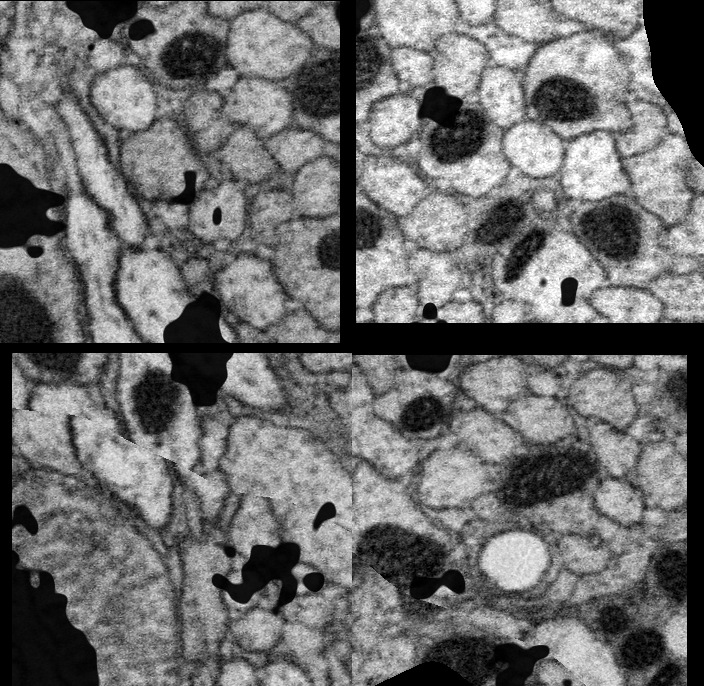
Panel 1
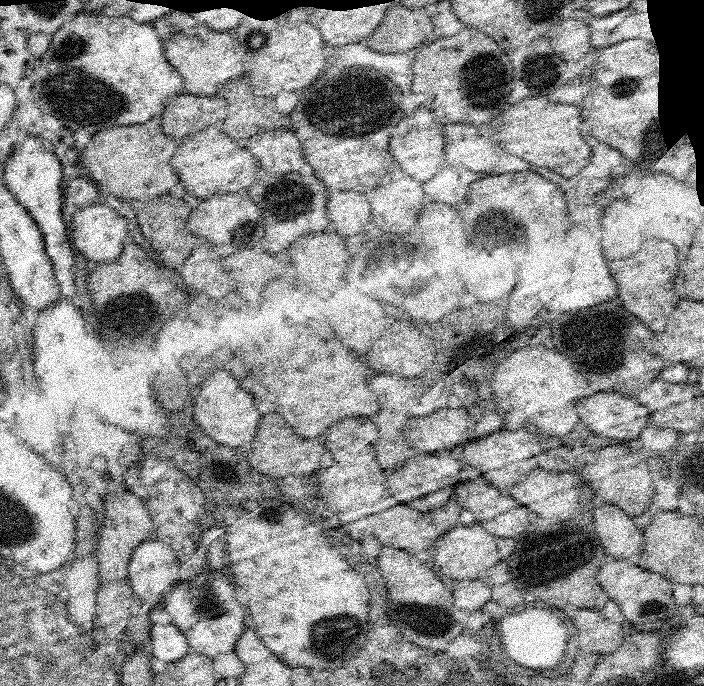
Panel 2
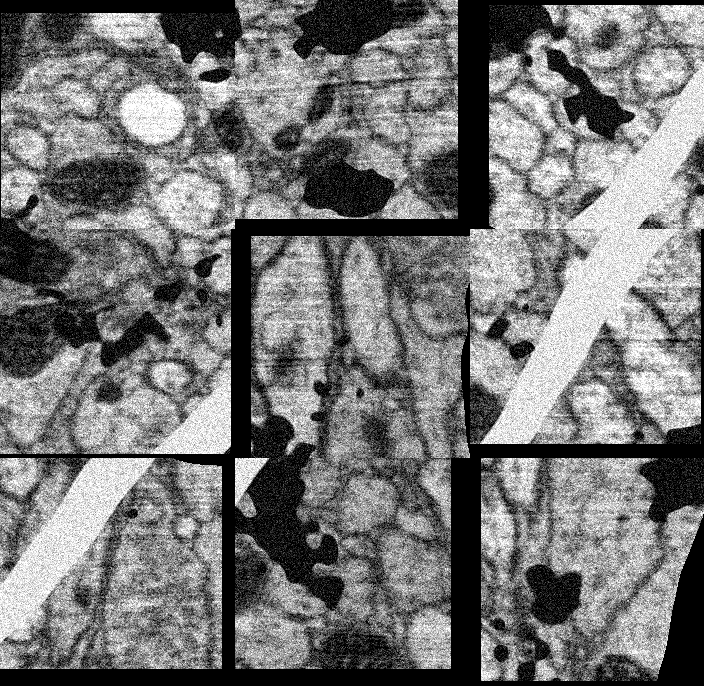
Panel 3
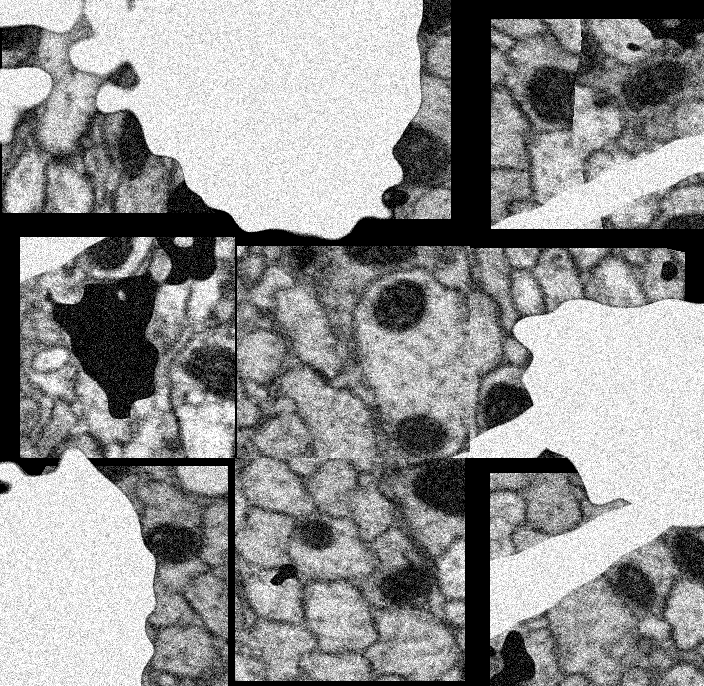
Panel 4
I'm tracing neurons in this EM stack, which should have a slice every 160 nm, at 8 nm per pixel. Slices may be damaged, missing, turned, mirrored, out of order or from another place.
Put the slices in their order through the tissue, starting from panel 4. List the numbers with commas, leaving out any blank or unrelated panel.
4, 2, 1, 3

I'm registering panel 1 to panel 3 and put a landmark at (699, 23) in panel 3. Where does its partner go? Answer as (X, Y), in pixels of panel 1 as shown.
(381, 174)

